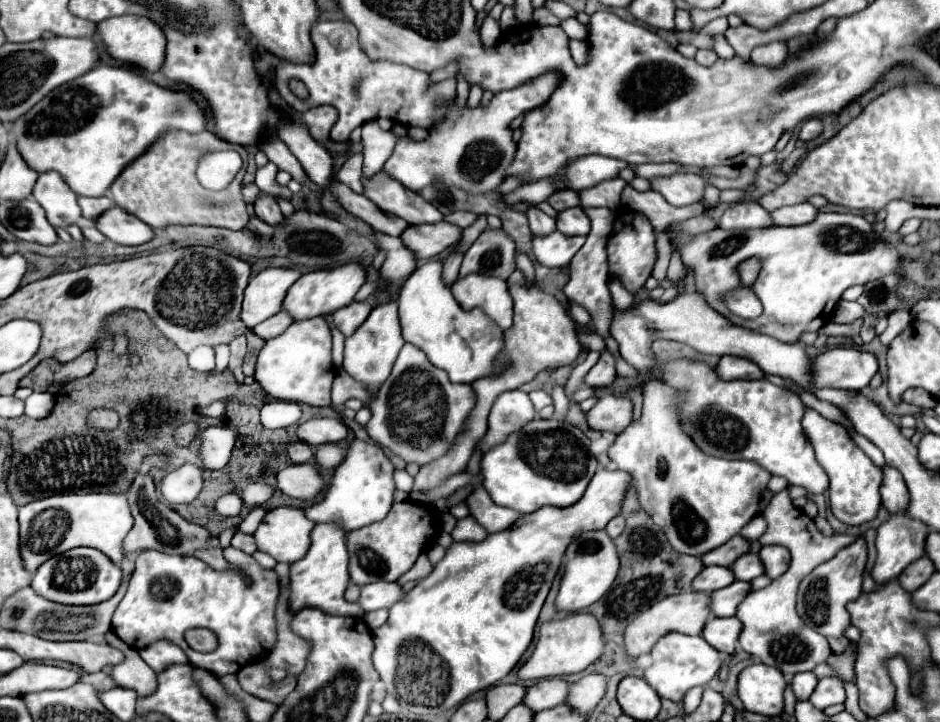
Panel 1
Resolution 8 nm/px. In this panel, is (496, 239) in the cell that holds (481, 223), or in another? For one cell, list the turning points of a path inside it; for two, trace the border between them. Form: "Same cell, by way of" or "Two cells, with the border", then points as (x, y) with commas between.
Two cells, with the border (464, 254), (479, 238), (479, 235), (484, 230), (488, 230), (488, 228)

